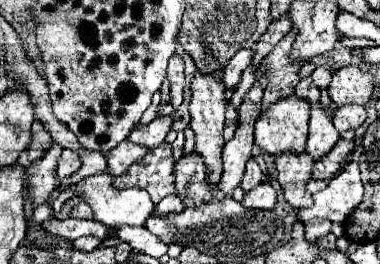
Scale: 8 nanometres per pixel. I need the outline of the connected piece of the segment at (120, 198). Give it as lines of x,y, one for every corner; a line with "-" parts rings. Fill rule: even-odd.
94,174
94,176
86,176
76,184
70,186
58,186
56,192
76,192
80,196
86,198
86,204
92,208
94,220
104,222
106,226
112,228
120,228
120,226
144,226
144,222
148,220
148,216
154,212
154,202
148,196
148,192
138,190
138,188
128,188
128,190
116,190
112,188
112,176
108,174

